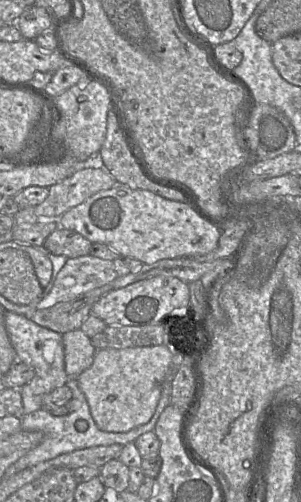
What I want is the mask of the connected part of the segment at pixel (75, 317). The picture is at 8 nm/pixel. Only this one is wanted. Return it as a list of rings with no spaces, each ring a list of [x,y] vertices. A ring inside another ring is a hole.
[[[108,283],[69,301],[56,303],[50,308],[38,309],[29,319],[60,334],[80,329],[91,314],[92,306],[112,290],[112,284]]]

